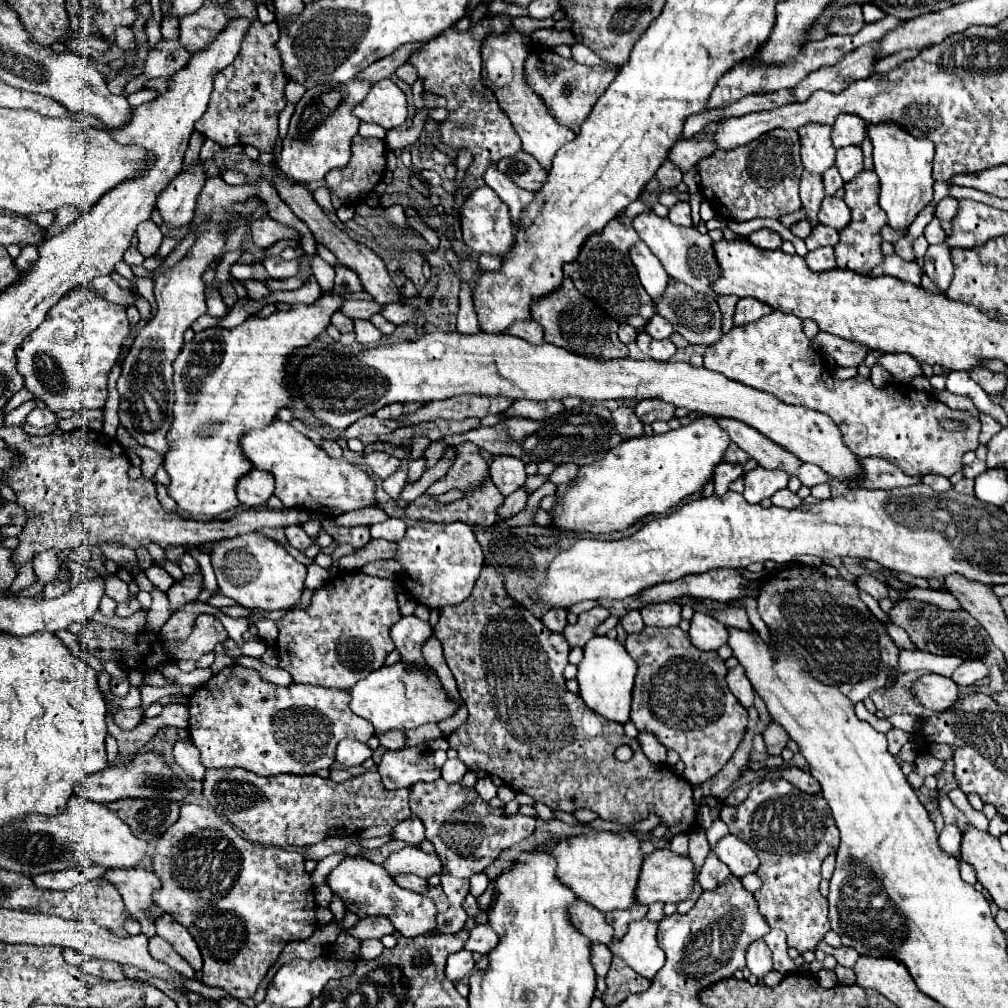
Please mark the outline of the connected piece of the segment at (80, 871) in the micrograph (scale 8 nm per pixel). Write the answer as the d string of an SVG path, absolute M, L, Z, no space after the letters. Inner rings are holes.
M94 865L74 867L74 869L68 869L68 871L38 875L38 877L34 877L34 885L40 887L40 889L64 891L64 889L72 889L72 887L78 885L78 883L98 879L98 877L102 877L102 873L104 873L104 869L102 869L102 867L94 867Z

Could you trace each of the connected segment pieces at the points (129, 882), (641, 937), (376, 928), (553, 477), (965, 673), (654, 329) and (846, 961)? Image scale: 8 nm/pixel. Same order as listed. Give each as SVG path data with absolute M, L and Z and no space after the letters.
M134 867L134 869L106 869L104 879L114 883L124 899L126 909L136 917L142 925L142 933L146 937L156 935L154 921L148 919L146 909L152 905L152 891L160 887L158 877L152 871Z
M638 919L630 923L630 929L624 939L610 943L610 951L622 957L638 975L652 979L664 967L664 951L656 941L656 925L654 921Z
M366 917L366 919L358 919L356 925L348 929L348 933L358 941L382 939L384 935L394 933L394 927L386 917Z
M562 463L550 473L548 481L552 481L554 485L562 485L562 483L568 485L576 477L576 471L578 471L578 467L574 463Z
M964 661L952 675L952 679L962 685L962 687L968 687L968 685L974 685L976 681L982 681L984 677L988 677L988 667L982 663L982 661Z
M654 313L654 317L646 323L646 329L644 329L650 337L654 337L654 339L666 339L666 337L670 337L672 333L674 333L674 329L672 329L672 325L664 319L664 317L660 317L658 313Z
M838 947L838 949L834 951L834 957L836 957L838 965L842 965L842 967L852 967L860 955L858 955L856 949L850 949L850 947Z

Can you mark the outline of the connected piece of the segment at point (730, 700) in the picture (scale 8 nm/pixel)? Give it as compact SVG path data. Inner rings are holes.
M644 627L640 633L628 635L626 639L626 651L630 657L638 663L638 675L634 685L634 697L632 697L632 713L630 719L636 725L638 731L654 733L656 739L666 747L680 755L684 761L684 777L692 783L704 783L706 779L714 777L726 761L732 757L736 747L740 745L744 731L746 731L746 709L738 703L738 699L730 693L726 685L726 673L724 661L718 657L716 651L698 651L692 643L688 633L684 633L680 627Z

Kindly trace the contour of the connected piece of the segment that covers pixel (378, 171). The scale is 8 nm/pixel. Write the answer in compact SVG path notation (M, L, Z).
M356 135L352 139L352 159L346 167L332 169L326 175L326 183L342 203L356 205L360 197L366 197L384 177L386 159L384 143L380 139L364 139Z

